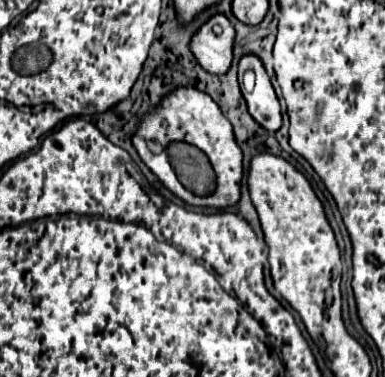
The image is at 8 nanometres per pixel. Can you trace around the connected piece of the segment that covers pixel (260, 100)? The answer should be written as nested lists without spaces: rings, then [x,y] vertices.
[[[244,55],[238,65],[238,73],[242,75],[246,69],[256,73],[256,87],[252,93],[242,91],[246,103],[248,103],[248,113],[254,117],[258,125],[262,125],[266,131],[276,133],[282,125],[282,113],[280,113],[280,103],[274,93],[274,87],[270,83],[270,77],[262,65],[262,61],[256,55]]]

